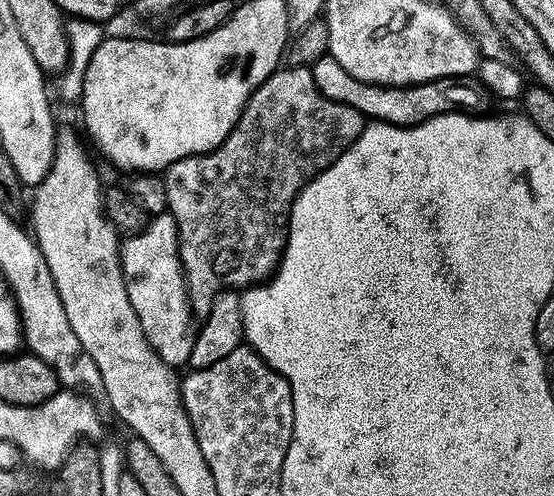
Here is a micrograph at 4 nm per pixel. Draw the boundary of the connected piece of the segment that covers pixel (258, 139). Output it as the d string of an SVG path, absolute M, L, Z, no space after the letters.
M288 65L280 66L275 70L272 75L269 76L265 82L258 87L258 89L253 92L253 94L249 97L249 101L243 107L243 112L239 114L239 120L235 122L233 125L233 129L228 135L225 137L223 141L212 151L206 151L203 155L190 155L189 157L185 157L181 161L177 161L176 163L171 164L170 167L166 168L162 172L161 178L163 180L163 194L165 196L165 207L169 212L172 219L175 221L175 227L179 231L179 259L183 262L183 278L187 281L187 293L191 301L191 309L192 312L196 316L201 315L201 317L207 317L212 308L212 304L215 303L217 296L219 294L218 291L222 289L222 287L239 287L238 289L246 289L248 287L254 287L268 279L271 278L272 275L275 274L275 268L278 267L280 258L283 253L283 247L287 244L287 216L291 214L291 202L296 199L299 195L300 189L308 183L314 175L319 175L323 170L326 169L330 163L333 161L337 161L337 157L339 154L350 145L353 140L355 140L359 134L363 132L365 126L365 117L361 114L357 109L353 109L353 105L345 105L344 103L338 103L337 101L333 101L329 97L325 97L321 94L321 92L317 89L317 85L313 81L313 73L311 72L310 66L308 67L290 67Z

